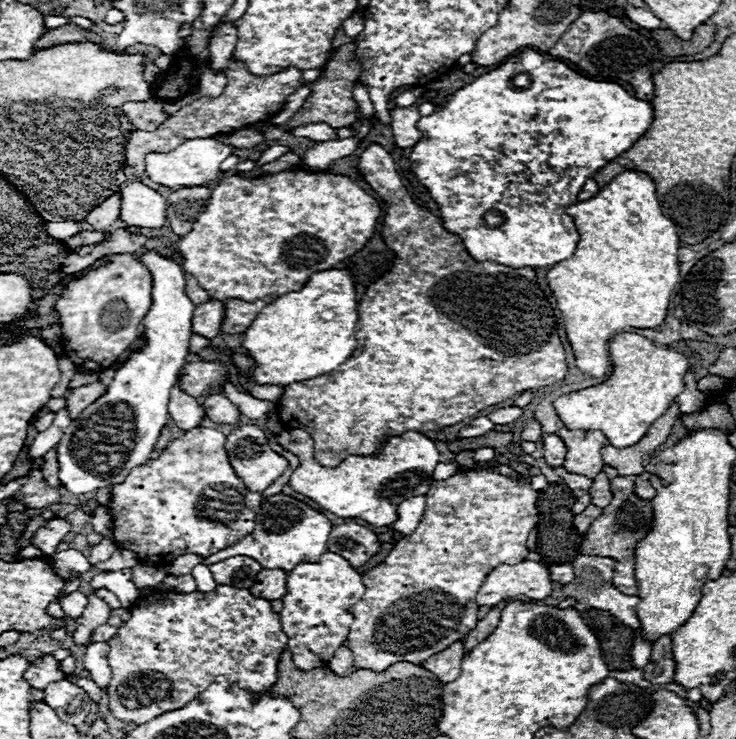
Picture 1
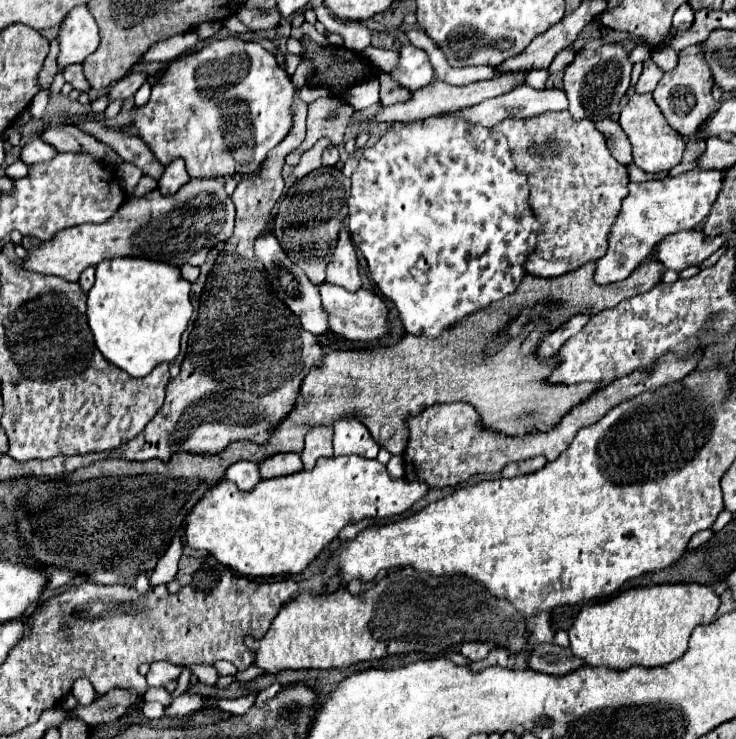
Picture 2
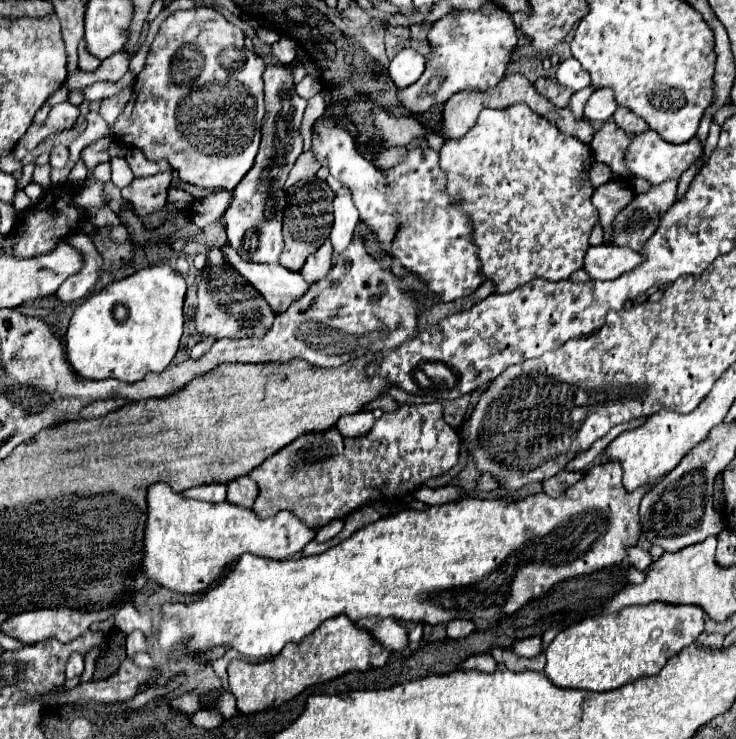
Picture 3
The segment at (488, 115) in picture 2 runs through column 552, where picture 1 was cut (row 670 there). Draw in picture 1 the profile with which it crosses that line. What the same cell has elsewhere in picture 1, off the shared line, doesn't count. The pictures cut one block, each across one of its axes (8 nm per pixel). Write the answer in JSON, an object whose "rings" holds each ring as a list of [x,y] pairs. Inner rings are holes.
{"rings":[[[94,642],[86,648],[86,656],[84,656],[84,664],[86,664],[86,670],[90,672],[92,680],[100,686],[100,688],[106,688],[110,678],[112,678],[112,672],[110,672],[110,666],[108,666],[108,644],[106,642]]]}

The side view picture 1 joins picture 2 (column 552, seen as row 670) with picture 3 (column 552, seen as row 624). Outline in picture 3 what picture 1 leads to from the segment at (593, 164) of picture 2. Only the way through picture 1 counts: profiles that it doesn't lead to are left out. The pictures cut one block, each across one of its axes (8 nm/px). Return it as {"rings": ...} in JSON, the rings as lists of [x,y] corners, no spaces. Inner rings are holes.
{"rings":[[[514,104],[508,106],[504,110],[482,110],[482,114],[478,116],[478,122],[474,124],[474,128],[458,138],[458,140],[446,140],[442,150],[440,150],[440,166],[444,168],[446,176],[448,176],[448,194],[450,196],[462,196],[464,198],[464,212],[468,212],[472,216],[472,224],[474,224],[474,240],[476,246],[480,250],[480,260],[482,260],[482,272],[486,280],[492,280],[496,284],[496,292],[512,292],[524,284],[528,284],[528,280],[568,280],[572,272],[580,270],[584,266],[584,256],[588,250],[588,238],[590,232],[594,228],[594,224],[598,222],[598,212],[592,206],[590,198],[594,194],[594,188],[590,184],[590,166],[592,166],[592,152],[590,146],[580,142],[576,136],[564,134],[558,130],[558,126],[550,120],[546,120],[544,116],[536,114],[532,108],[528,108],[528,104]]]}

